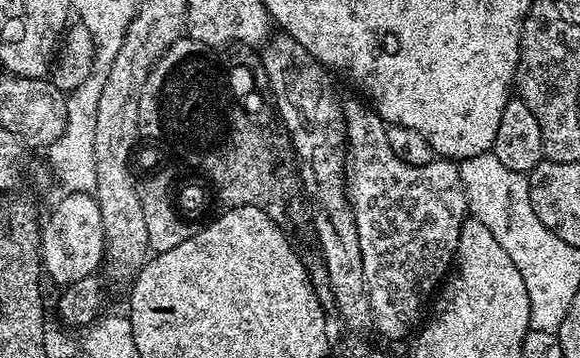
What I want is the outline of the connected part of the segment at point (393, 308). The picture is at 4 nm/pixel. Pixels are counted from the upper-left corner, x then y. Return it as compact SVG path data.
M347 101L345 105L347 198L355 220L374 328L379 328L387 337L403 337L420 324L424 316L423 304L431 292L431 296L436 292L437 281L435 285L431 273L443 275L450 270L455 260L457 239L464 221L468 220L469 210L458 164L450 159L436 159L424 165L414 165L397 159L393 147L387 142L387 125L374 108L360 101Z

